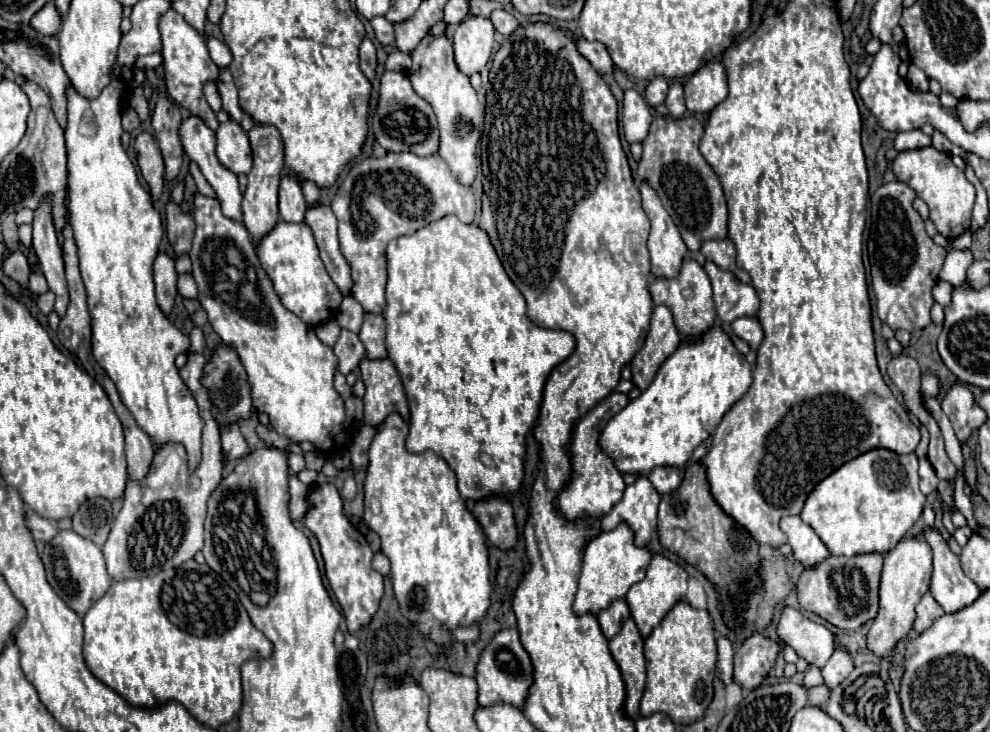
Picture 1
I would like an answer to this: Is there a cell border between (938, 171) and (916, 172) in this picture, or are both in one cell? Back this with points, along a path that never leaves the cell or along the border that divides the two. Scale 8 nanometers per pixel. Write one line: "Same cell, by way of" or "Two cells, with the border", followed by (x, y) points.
Same cell, by way of (927, 170)

